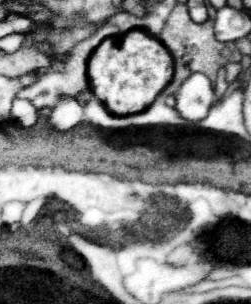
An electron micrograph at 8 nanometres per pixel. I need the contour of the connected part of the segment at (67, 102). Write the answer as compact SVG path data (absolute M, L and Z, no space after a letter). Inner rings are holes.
M61 98L59 104L51 110L51 116L49 116L49 124L57 130L71 130L73 126L81 124L85 120L83 116L83 106L73 100L73 98Z

